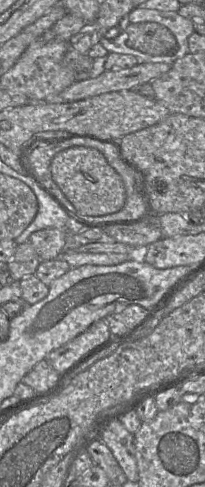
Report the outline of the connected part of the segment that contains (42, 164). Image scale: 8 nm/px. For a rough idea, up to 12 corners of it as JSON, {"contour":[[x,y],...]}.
{"contour":[[82,135],[38,146],[28,164],[37,177],[51,181],[50,164],[59,152],[75,146],[99,150],[110,164],[105,147]]}

